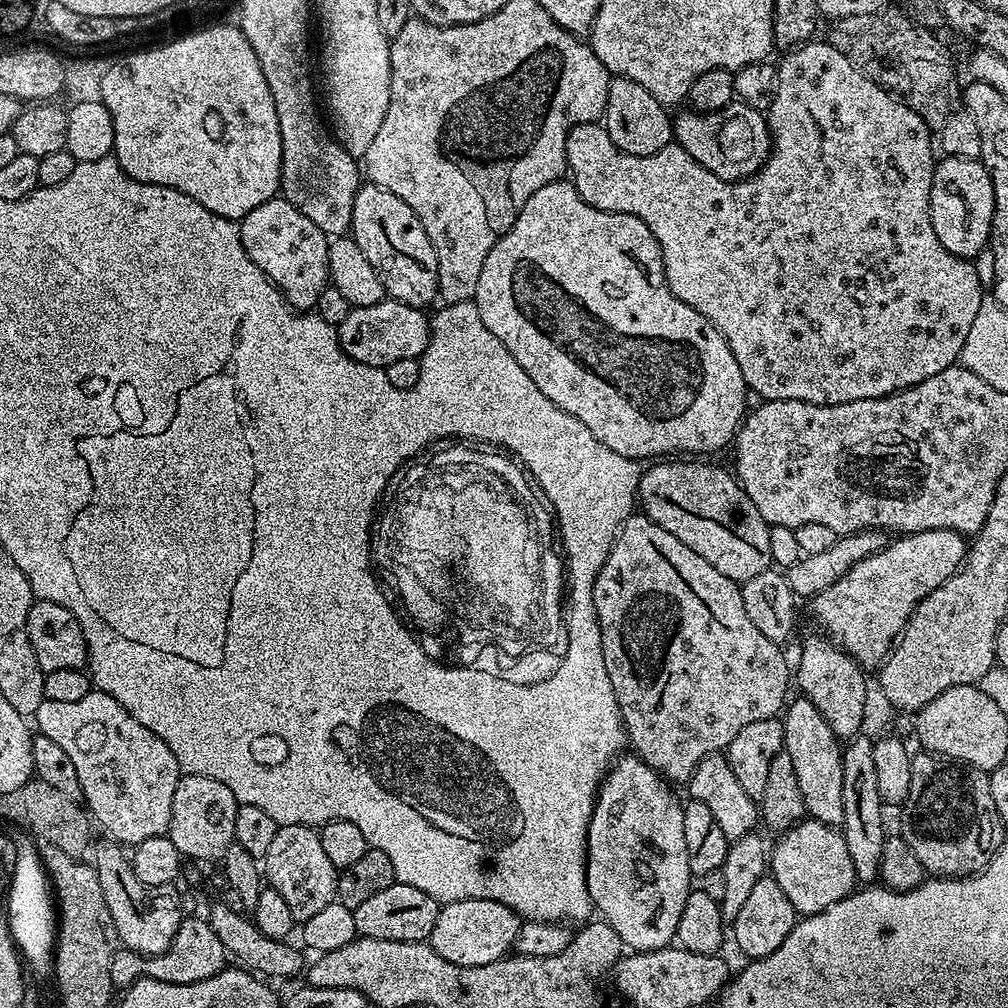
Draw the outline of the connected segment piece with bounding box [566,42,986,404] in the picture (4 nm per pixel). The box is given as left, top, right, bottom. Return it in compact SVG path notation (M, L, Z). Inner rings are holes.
M809 42L800 45L799 48L785 51L783 53L784 61L779 61L776 69L776 93L772 95L772 104L766 110L768 131L772 133L772 150L769 152L767 160L765 160L761 168L753 176L748 176L744 180L723 180L722 178L718 178L714 174L710 174L710 170L706 170L706 166L694 162L694 158L690 158L690 154L686 154L686 150L682 150L680 145L675 142L668 144L662 150L658 150L649 156L626 154L622 150L618 150L618 146L614 146L610 134L605 130L603 123L600 122L595 124L575 124L568 131L568 137L566 138L567 175L570 177L571 184L578 190L580 197L590 206L594 206L598 210L606 210L607 212L634 214L638 218L642 218L642 222L646 222L646 226L650 226L650 234L654 234L654 238L662 250L664 273L666 274L666 282L670 286L670 290L682 302L686 302L686 306L698 310L698 314L702 314L702 318L706 318L711 322L718 330L718 334L722 334L722 338L726 338L726 346L730 346L730 354L734 354L734 362L738 362L738 370L742 370L742 378L745 384L748 385L749 389L755 395L757 392L760 398L764 400L797 400L798 402L810 402L811 404L845 404L846 402L858 402L859 400L869 400L870 398L889 396L895 392L901 392L903 388L912 388L918 382L926 382L926 378L934 378L934 374L942 374L942 370L953 367L959 361L962 346L966 346L966 338L970 335L970 326L974 326L974 318L978 314L982 302L986 299L986 288L978 278L975 263L971 259L956 257L950 253L949 250L946 250L945 246L942 246L938 242L938 237L934 234L930 220L930 188L934 167L934 157L932 158L934 136L929 129L928 123L918 114L914 114L914 110L910 110L910 106L906 106L903 100L893 96L887 88L881 88L880 85L873 82L868 76L862 75L848 61L848 57L843 56L830 42L824 42L824 44L816 43Z

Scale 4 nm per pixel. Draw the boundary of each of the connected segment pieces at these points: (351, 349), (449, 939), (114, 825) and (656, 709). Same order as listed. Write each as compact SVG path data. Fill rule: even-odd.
M385 298L374 306L349 307L345 320L336 328L336 336L340 339L342 351L354 358L354 362L386 370L390 362L402 362L402 358L420 359L430 335L430 320L424 315L421 309Z
M466 898L462 902L450 902L441 907L438 922L434 922L434 930L429 934L427 943L431 944L434 954L446 958L446 962L454 962L454 966L486 966L490 962L498 962L512 952L512 943L518 938L522 920L510 906L502 906L497 900L486 898Z
M93 690L78 702L50 702L44 700L38 706L34 717L39 735L50 738L74 761L74 771L78 774L80 795L91 819L96 820L109 832L113 841L124 846L134 846L146 838L163 836L170 826L170 805L174 803L174 786L178 786L182 775L178 758L170 751L170 746L146 730L138 718L134 718L110 694Z
M633 514L620 525L616 541L612 543L610 554L602 570L598 570L598 578L594 582L594 610L598 614L598 626L602 634L602 658L606 658L606 674L610 674L610 686L614 686L614 698L620 707L620 717L624 719L627 743L630 748L632 744L631 751L635 755L646 761L665 780L688 781L698 762L708 756L723 753L728 744L734 742L734 737L745 726L750 726L750 722L762 722L771 716L781 715L789 699L788 684L790 688L790 664L788 668L788 660L780 649L783 647L777 641L766 638L766 634L762 634L762 630L758 630L758 626L750 622L737 581L726 578L726 574L718 574L718 570L714 570L714 566L710 566L710 562L706 562L702 554L694 554L690 546L678 542L678 538L670 534L670 530L662 530L662 526L655 524L650 517Z

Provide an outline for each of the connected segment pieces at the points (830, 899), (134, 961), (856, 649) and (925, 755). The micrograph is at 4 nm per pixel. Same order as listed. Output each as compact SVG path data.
M805 818L777 840L780 841L770 848L770 874L801 917L818 914L852 895L858 881L854 862L850 862L850 850L846 850L844 833L839 827Z
M184 918L178 926L178 934L174 934L170 946L162 954L143 957L137 952L131 952L129 948L121 947L110 962L110 978L113 985L120 990L129 988L134 981L146 976L171 984L189 984L202 982L206 978L214 978L214 974L218 974L225 967L224 947L222 942L218 942L218 934L214 934L207 919Z
M950 530L909 532L893 540L896 541L893 544L892 541L885 543L884 548L872 554L870 558L862 558L858 566L850 566L848 573L838 578L834 586L826 586L822 594L811 597L810 600L817 622L824 627L823 635L837 648L848 653L865 670L879 669L896 641L900 639L900 634L907 626L914 609L960 569L966 555L965 537L961 533Z
M923 750L912 757L910 766L910 794L905 798L900 812L900 835L914 850L925 873L936 878L971 876L986 867L989 859L1006 843L1006 829L994 810L994 798L990 798L989 773L982 768L969 768L955 760Z

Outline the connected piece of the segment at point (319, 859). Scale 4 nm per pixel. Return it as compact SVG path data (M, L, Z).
M281 824L274 834L274 842L262 858L262 876L267 887L278 890L290 906L290 914L298 922L314 918L318 910L336 900L338 870L322 850L320 833L306 824Z

